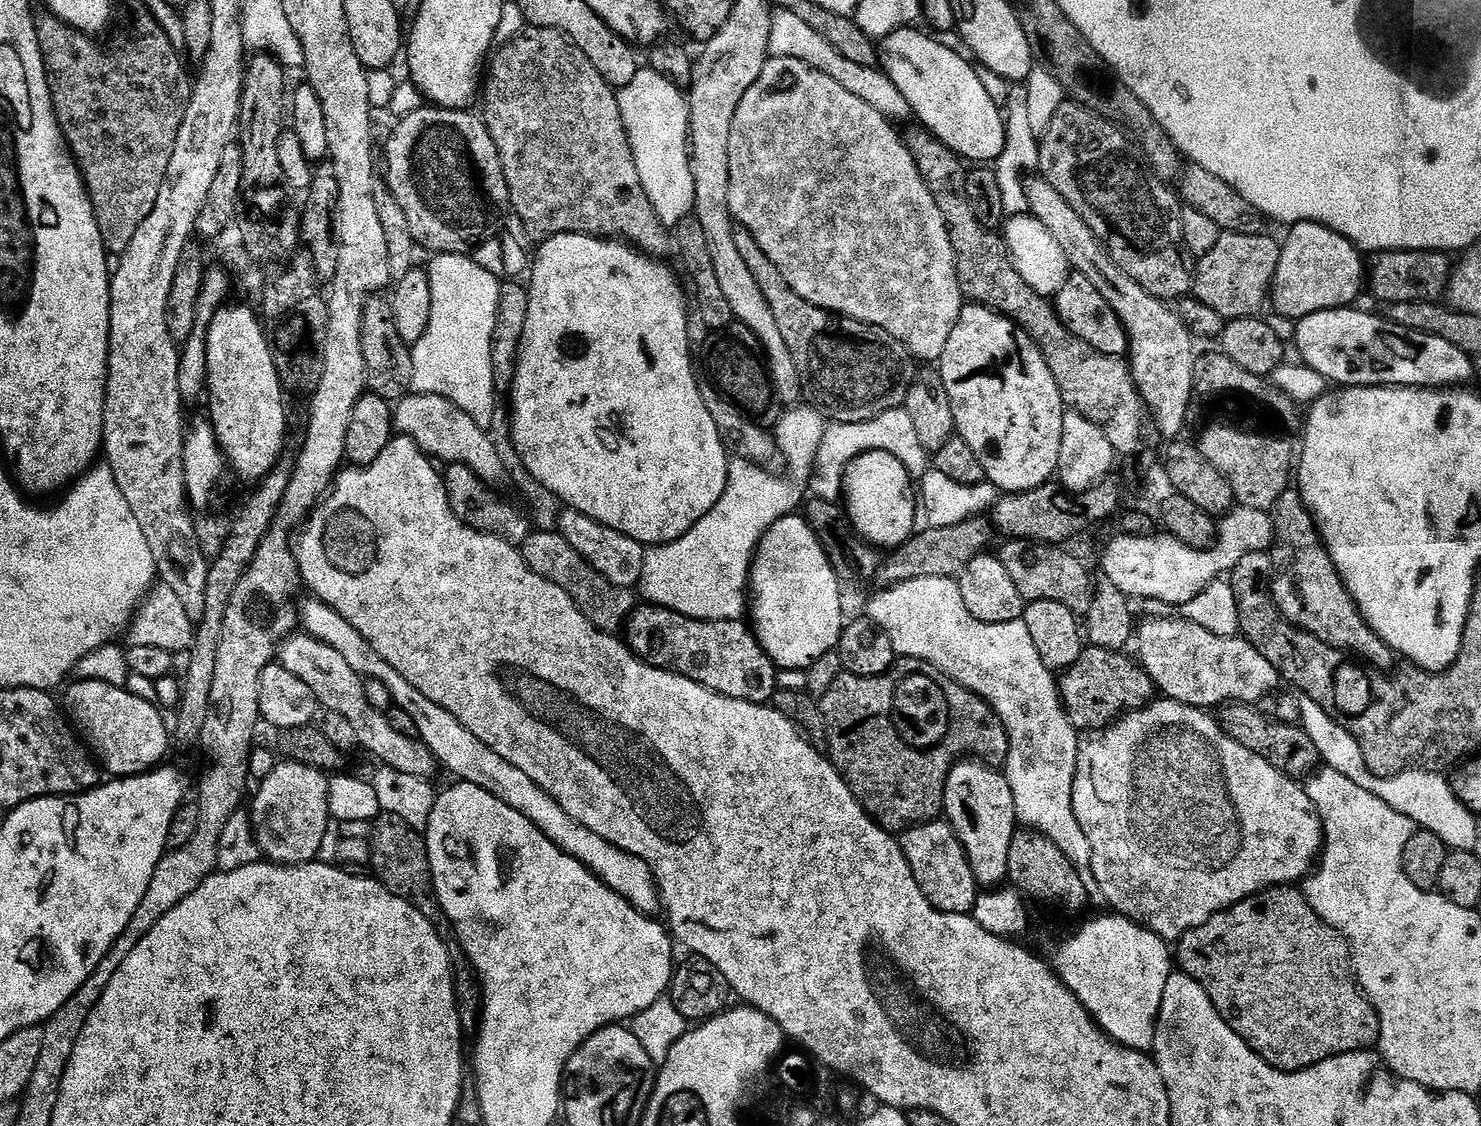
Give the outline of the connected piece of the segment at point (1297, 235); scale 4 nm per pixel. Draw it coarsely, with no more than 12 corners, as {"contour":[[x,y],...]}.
{"contour":[[1318,220],[1291,225],[1279,283],[1307,314],[1357,303],[1361,245]]}

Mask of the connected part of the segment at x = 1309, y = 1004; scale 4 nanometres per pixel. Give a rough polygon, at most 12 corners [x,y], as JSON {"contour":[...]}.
{"contour":[[1300,886],[1214,914],[1200,952],[1301,1065],[1380,1012]]}

